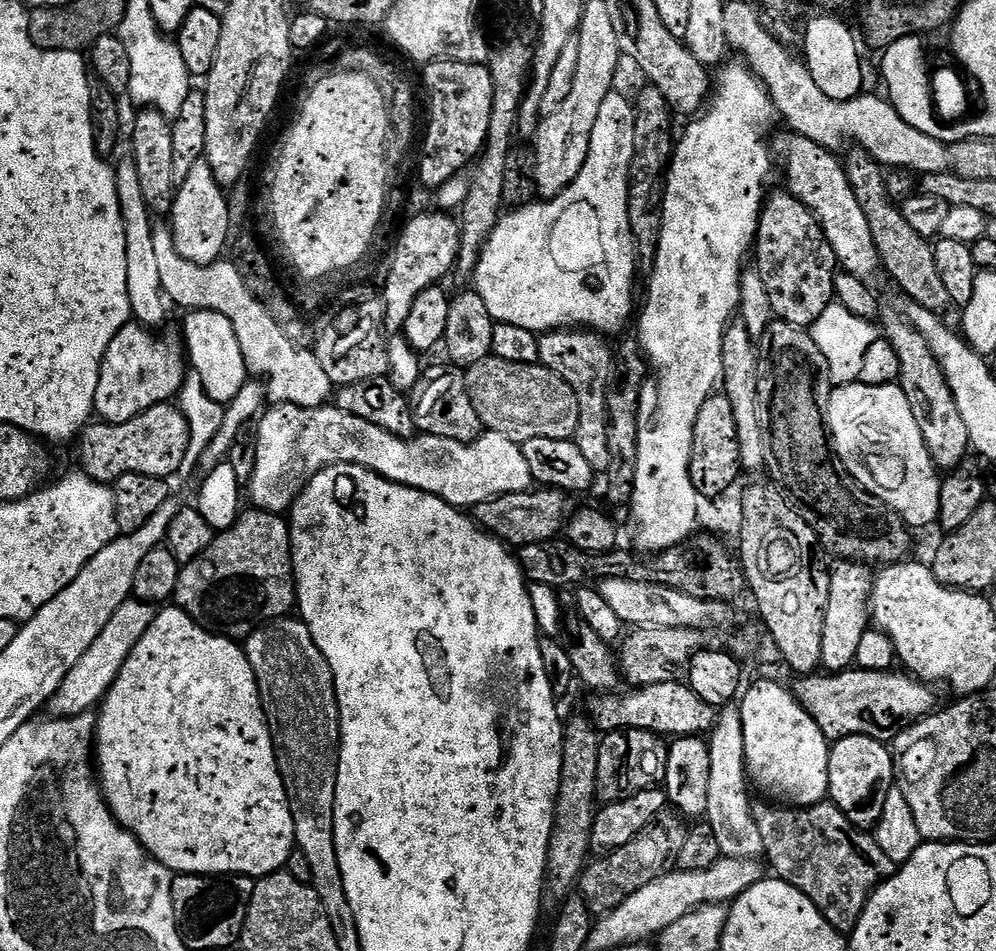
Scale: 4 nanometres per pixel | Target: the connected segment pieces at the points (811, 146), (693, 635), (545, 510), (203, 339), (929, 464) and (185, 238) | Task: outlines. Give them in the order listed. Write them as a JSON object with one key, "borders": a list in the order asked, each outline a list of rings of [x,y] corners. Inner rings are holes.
{"borders":[[[[787,135],[780,136],[777,140],[775,137],[774,140],[775,155],[784,159],[787,191],[814,214],[814,218],[820,223],[822,234],[826,234],[826,242],[830,242],[830,250],[834,250],[837,265],[854,278],[872,282],[882,272],[880,255],[870,234],[870,222],[866,222],[866,214],[862,212],[847,180],[841,157],[835,151],[806,137]]],[[[632,628],[618,648],[623,679],[632,686],[687,681],[693,656],[705,647],[700,636],[694,628]]],[[[541,487],[539,490],[502,494],[476,505],[474,519],[484,531],[491,532],[497,540],[507,542],[513,549],[528,548],[531,544],[544,546],[565,531],[566,521],[570,516],[568,500],[569,493],[558,488]]],[[[192,310],[184,320],[182,340],[186,345],[186,360],[195,375],[202,382],[206,394],[210,394],[212,401],[221,406],[227,406],[242,390],[242,386],[249,383],[250,373],[246,366],[246,358],[242,358],[242,345],[238,342],[238,334],[234,334],[234,322],[226,318],[226,314],[218,314],[214,310]]],[[[853,382],[833,387],[832,395],[826,401],[826,423],[835,459],[842,468],[844,463],[843,471],[848,471],[863,491],[899,512],[909,529],[928,528],[939,521],[941,477],[926,450],[922,430],[918,430],[918,418],[914,418],[914,410],[910,410],[910,402],[906,402],[906,394],[899,383],[870,386]]],[[[202,159],[186,174],[186,182],[182,182],[176,189],[176,201],[172,204],[170,213],[170,227],[174,246],[186,262],[194,262],[198,266],[217,263],[224,252],[224,247],[229,247],[230,241],[227,238],[227,230],[230,227],[230,214],[233,209],[228,205],[225,189],[220,187],[220,183],[214,178],[214,170],[210,170],[207,160]]]]}

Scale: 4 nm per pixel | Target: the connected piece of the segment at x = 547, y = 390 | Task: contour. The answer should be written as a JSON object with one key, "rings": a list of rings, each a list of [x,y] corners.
{"rings":[[[490,355],[467,369],[466,383],[470,402],[478,410],[485,429],[524,444],[530,438],[571,440],[578,430],[578,394],[558,374],[541,363],[523,364]]]}

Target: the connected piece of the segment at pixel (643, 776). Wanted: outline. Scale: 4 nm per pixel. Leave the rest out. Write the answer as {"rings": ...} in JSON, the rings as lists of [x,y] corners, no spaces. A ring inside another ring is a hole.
{"rings":[[[637,728],[605,733],[601,737],[598,754],[597,801],[603,805],[613,804],[642,790],[663,785],[666,762],[669,761],[669,747],[669,743],[663,737]]]}

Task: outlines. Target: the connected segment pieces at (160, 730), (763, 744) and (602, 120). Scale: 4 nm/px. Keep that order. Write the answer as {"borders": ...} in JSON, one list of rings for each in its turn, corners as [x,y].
{"borders":[[[[164,606],[164,607],[161,607],[161,608],[160,608],[160,609],[159,609],[159,611],[157,611],[157,613],[156,613],[156,617],[155,617],[155,618],[154,618],[154,622],[150,622],[150,630],[146,630],[146,634],[142,634],[142,639],[141,639],[141,640],[139,640],[139,641],[138,641],[138,646],[134,646],[134,647],[133,647],[133,648],[132,648],[132,649],[131,649],[131,650],[130,650],[130,658],[126,658],[126,662],[125,662],[125,663],[124,663],[124,665],[123,665],[123,666],[122,666],[122,670],[121,670],[121,671],[120,671],[120,673],[119,673],[119,674],[118,674],[118,678],[117,678],[117,679],[116,679],[116,680],[115,680],[115,682],[113,682],[113,683],[112,683],[112,685],[111,685],[111,686],[110,686],[110,690],[109,690],[109,691],[108,691],[108,692],[106,692],[106,693],[103,693],[103,696],[102,696],[102,699],[104,699],[104,705],[102,705],[102,706],[101,706],[101,708],[98,708],[98,719],[97,719],[97,722],[96,722],[96,738],[95,738],[95,741],[94,741],[94,760],[95,760],[95,763],[96,763],[96,764],[97,764],[97,765],[98,765],[98,779],[99,779],[99,781],[100,781],[100,790],[101,790],[101,792],[103,792],[103,793],[104,793],[104,800],[105,800],[105,801],[106,801],[106,803],[107,803],[107,804],[108,804],[108,808],[109,808],[109,810],[110,810],[110,811],[112,811],[112,813],[113,813],[113,814],[114,814],[114,818],[115,818],[115,819],[116,819],[116,820],[117,820],[117,822],[119,822],[119,824],[120,824],[120,825],[121,825],[121,826],[122,826],[122,827],[123,827],[123,828],[124,828],[124,829],[126,829],[126,831],[128,831],[128,832],[133,832],[133,833],[134,833],[134,835],[136,835],[136,837],[137,837],[137,838],[138,838],[138,842],[139,842],[139,843],[140,843],[140,845],[142,845],[142,846],[143,846],[143,848],[145,848],[145,850],[146,850],[146,851],[147,851],[147,852],[148,852],[148,853],[149,853],[149,854],[150,854],[150,855],[152,855],[152,857],[154,857],[154,859],[156,859],[156,860],[157,860],[157,861],[158,861],[158,862],[162,862],[162,866],[166,866],[166,867],[167,867],[167,868],[169,868],[169,869],[170,869],[170,871],[172,871],[172,872],[173,872],[173,873],[174,873],[174,874],[191,874],[191,875],[194,875],[194,876],[227,876],[227,875],[229,875],[229,874],[235,874],[235,875],[238,875],[238,876],[251,876],[251,877],[253,877],[253,878],[259,878],[259,877],[261,877],[261,876],[268,876],[268,875],[269,875],[269,874],[271,874],[271,872],[278,872],[278,871],[281,871],[281,869],[283,869],[283,868],[284,868],[284,867],[285,867],[285,865],[287,865],[287,864],[284,864],[284,863],[286,863],[286,862],[287,862],[287,860],[288,860],[288,859],[290,859],[290,858],[291,858],[291,856],[292,856],[292,852],[293,852],[293,856],[294,856],[294,849],[295,849],[295,848],[296,848],[296,835],[295,835],[295,834],[294,834],[294,818],[293,818],[293,817],[292,817],[292,811],[291,811],[291,810],[290,810],[290,802],[289,802],[289,801],[288,801],[288,795],[287,795],[287,794],[286,794],[286,786],[285,786],[285,785],[284,785],[284,783],[283,783],[283,782],[282,782],[282,774],[281,774],[281,773],[280,773],[280,767],[278,767],[278,766],[277,766],[277,765],[276,765],[276,748],[275,748],[275,746],[273,746],[273,745],[272,745],[272,735],[271,735],[271,734],[270,734],[270,730],[269,730],[269,729],[268,729],[268,715],[267,715],[267,714],[265,714],[265,712],[264,712],[264,707],[263,707],[263,706],[262,706],[262,702],[261,702],[261,701],[260,701],[260,691],[259,691],[259,690],[258,690],[258,682],[257,682],[257,681],[256,681],[256,679],[255,679],[255,678],[254,678],[254,670],[253,670],[253,669],[252,669],[252,667],[251,667],[251,666],[250,666],[250,662],[249,662],[249,661],[248,661],[248,653],[247,653],[247,651],[245,651],[245,649],[244,649],[244,648],[243,648],[243,647],[241,647],[241,645],[240,645],[240,644],[239,644],[239,643],[237,643],[237,641],[235,641],[235,640],[230,640],[230,639],[228,639],[228,637],[226,637],[226,636],[222,636],[222,635],[219,635],[219,634],[217,634],[217,633],[215,633],[215,632],[213,632],[213,631],[211,631],[211,630],[209,630],[209,629],[207,629],[207,628],[205,628],[205,627],[204,627],[204,625],[202,625],[202,624],[197,624],[197,623],[196,623],[196,620],[195,620],[195,619],[194,619],[194,618],[190,618],[190,614],[186,614],[186,613],[185,613],[185,612],[183,612],[183,611],[182,611],[182,610],[181,610],[181,609],[180,609],[180,608],[177,608],[177,607],[175,607],[175,606]]],[[[760,680],[747,692],[738,704],[745,735],[747,779],[756,783],[769,801],[781,806],[805,809],[825,803],[830,742],[818,730],[818,722],[806,714],[787,687],[772,680]]],[[[609,98],[602,102],[602,110],[598,110],[598,122],[594,122],[594,134],[590,138],[590,150],[578,178],[562,194],[545,199],[543,202],[533,202],[525,208],[517,208],[501,215],[496,223],[496,229],[490,233],[488,240],[481,250],[480,260],[474,273],[474,290],[486,302],[486,310],[490,310],[492,319],[510,326],[521,327],[535,334],[555,332],[557,330],[591,330],[597,334],[612,338],[615,332],[620,332],[628,324],[632,316],[632,295],[636,292],[637,249],[635,238],[632,236],[630,218],[628,217],[628,171],[634,158],[634,114],[636,109],[633,101]]]]}

